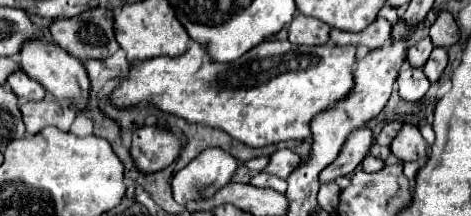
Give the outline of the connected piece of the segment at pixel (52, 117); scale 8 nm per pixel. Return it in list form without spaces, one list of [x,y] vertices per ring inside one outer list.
[[[43,99],[43,101],[27,101],[21,105],[23,121],[27,127],[29,135],[39,133],[47,125],[55,125],[61,131],[69,131],[71,123],[75,121],[77,113],[71,111],[71,107],[61,105],[53,99]]]

